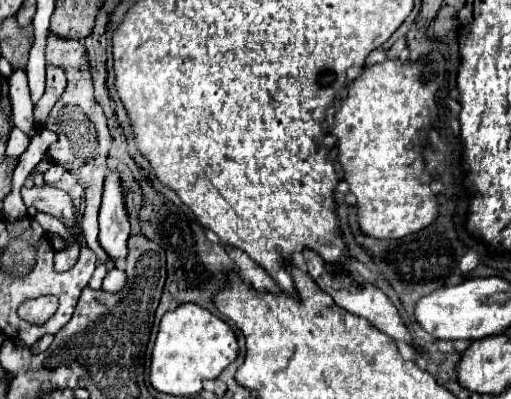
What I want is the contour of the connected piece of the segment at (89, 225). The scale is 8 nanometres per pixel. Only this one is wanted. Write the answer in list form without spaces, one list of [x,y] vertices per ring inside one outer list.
[[[48,32],[46,38],[48,38],[46,40],[46,64],[60,66],[68,78],[66,92],[58,98],[58,102],[54,104],[54,108],[50,110],[42,126],[44,130],[50,130],[58,136],[58,140],[48,146],[46,154],[54,158],[58,166],[74,174],[74,178],[84,186],[86,210],[82,214],[82,230],[86,236],[86,244],[90,250],[94,250],[94,254],[100,260],[104,260],[108,266],[114,266],[114,262],[110,262],[110,258],[106,258],[106,252],[98,246],[98,210],[100,210],[100,198],[104,190],[104,178],[108,174],[106,158],[112,146],[112,136],[106,126],[106,116],[92,94],[94,88],[92,88],[92,76],[90,76],[90,56],[82,42],[64,40],[56,36],[54,32]]]

